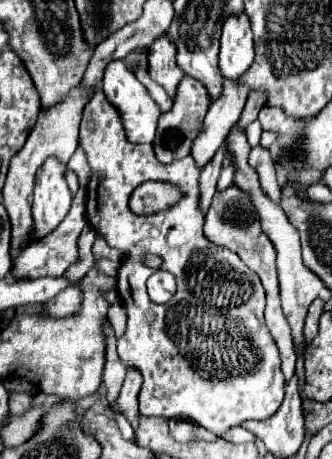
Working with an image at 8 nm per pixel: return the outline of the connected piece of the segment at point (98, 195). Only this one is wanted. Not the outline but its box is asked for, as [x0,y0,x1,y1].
[80,90,284,434]

